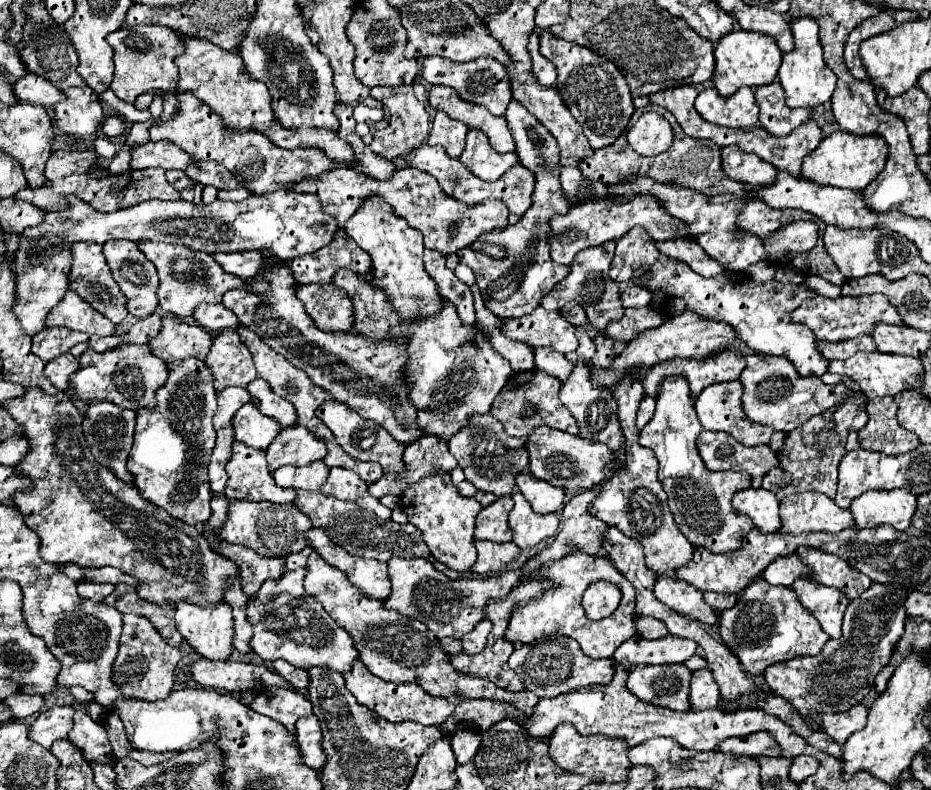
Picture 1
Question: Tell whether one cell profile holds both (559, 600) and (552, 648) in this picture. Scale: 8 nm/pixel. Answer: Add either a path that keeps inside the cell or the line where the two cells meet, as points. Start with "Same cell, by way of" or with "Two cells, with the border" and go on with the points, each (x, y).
Two cells, with the border (515, 646), (535, 644), (546, 638), (565, 636), (579, 643), (581, 651), (591, 659), (612, 658)

